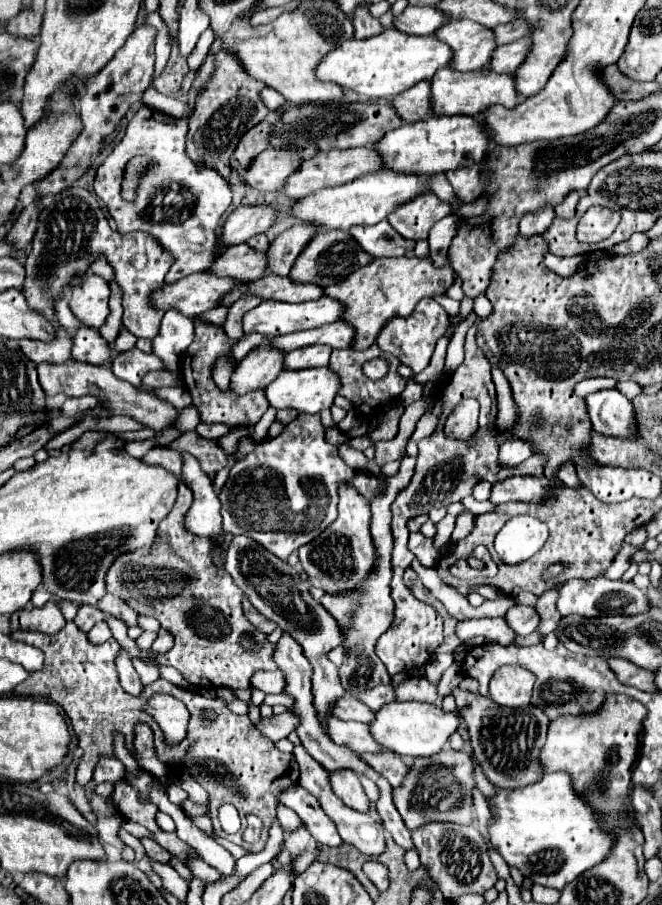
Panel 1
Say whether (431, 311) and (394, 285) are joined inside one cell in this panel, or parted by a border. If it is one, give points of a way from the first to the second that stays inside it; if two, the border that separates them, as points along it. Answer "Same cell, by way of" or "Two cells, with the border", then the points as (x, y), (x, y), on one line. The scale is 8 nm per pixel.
Two cells, with the border (375, 343), (380, 330), (385, 327), (386, 322), (395, 317), (409, 316), (422, 298), (433, 297)

